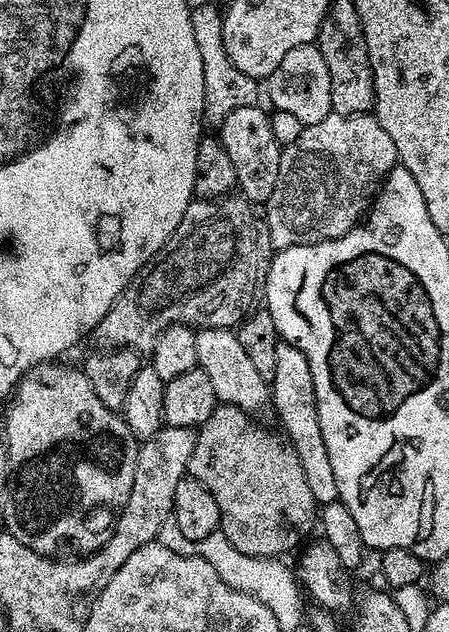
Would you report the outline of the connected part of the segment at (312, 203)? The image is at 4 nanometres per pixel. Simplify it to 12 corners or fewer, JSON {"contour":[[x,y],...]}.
{"contour":[[372,114],[281,149],[274,249],[356,228],[398,164]]}

